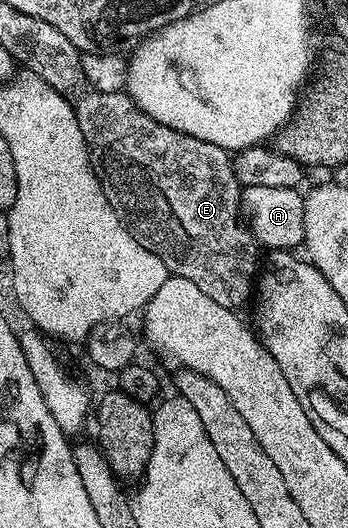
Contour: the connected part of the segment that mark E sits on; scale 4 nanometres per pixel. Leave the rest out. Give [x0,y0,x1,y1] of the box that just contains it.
[74,89,260,309]

